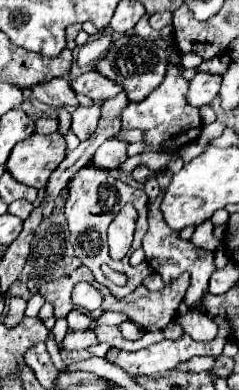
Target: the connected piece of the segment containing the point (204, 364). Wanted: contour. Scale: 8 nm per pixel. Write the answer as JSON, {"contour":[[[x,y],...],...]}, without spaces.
{"contour":[[[199,356],[199,358],[191,358],[191,360],[183,362],[183,364],[179,364],[177,368],[179,370],[189,368],[189,370],[195,370],[195,372],[203,372],[203,370],[211,370],[215,366],[215,360],[217,358],[213,358],[213,356]]]}

